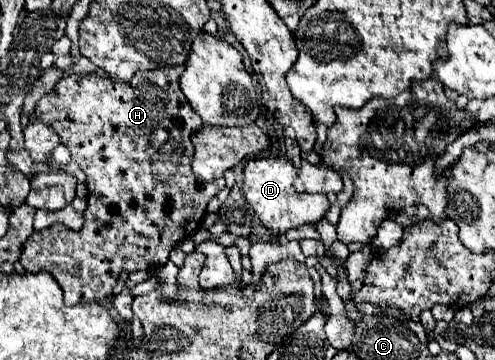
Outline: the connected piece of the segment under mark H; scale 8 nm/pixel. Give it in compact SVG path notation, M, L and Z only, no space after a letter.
M170 66L170 68L164 68L164 70L152 70L148 74L136 74L136 78L132 78L132 82L108 82L104 76L78 76L78 74L72 74L72 76L66 76L62 78L58 84L56 84L56 94L50 92L46 96L42 96L36 104L36 118L46 122L48 126L52 126L52 130L60 136L62 144L66 144L70 148L70 154L72 154L72 160L78 162L78 166L82 168L82 172L86 174L86 188L88 188L88 208L86 208L86 222L82 226L82 230L74 232L74 230L68 230L66 226L62 224L52 224L50 228L44 228L40 232L34 232L26 244L24 244L24 254L20 256L22 258L22 266L24 270L28 272L42 272L42 270L48 270L56 280L58 284L62 286L64 290L64 304L66 306L74 306L78 302L92 302L92 300L104 300L106 296L110 296L112 288L116 286L116 280L118 280L118 274L122 270L128 270L128 272L134 272L134 270L154 270L154 268L160 268L166 264L168 260L168 254L170 250L182 242L184 238L190 238L202 224L202 218L206 214L206 206L210 202L212 196L216 196L222 188L224 188L224 182L200 182L194 172L192 172L192 156L194 156L194 146L190 142L190 134L192 132L198 132L204 124L200 122L200 116L192 110L192 106L188 106L188 100L184 98L184 94L180 94L180 74L184 72L184 66Z

